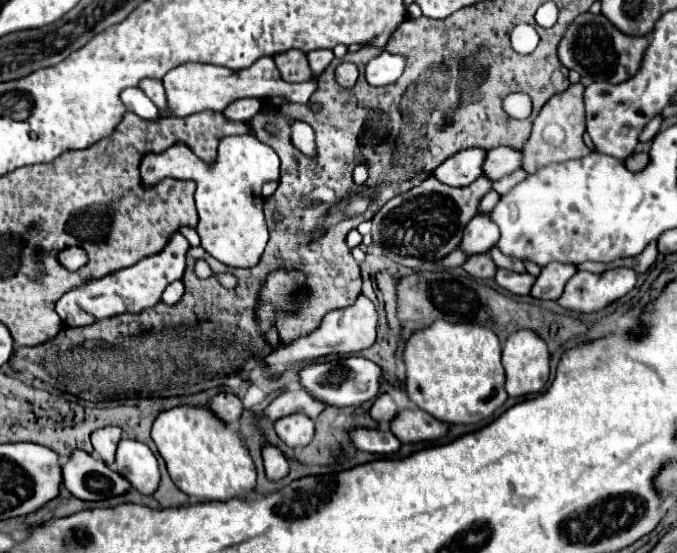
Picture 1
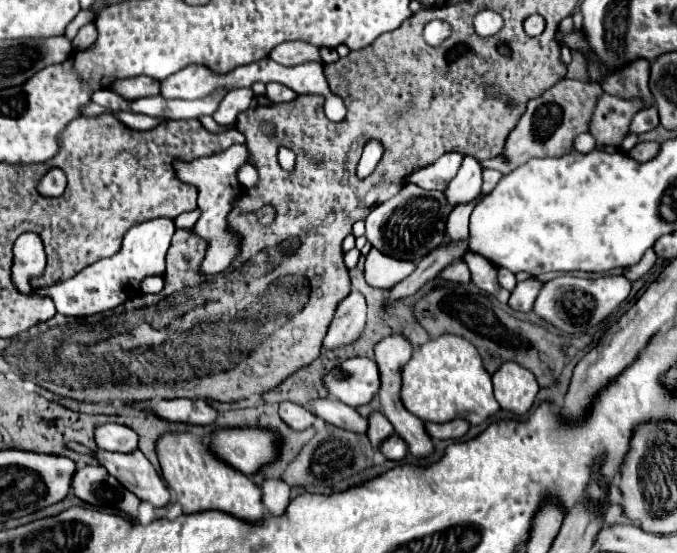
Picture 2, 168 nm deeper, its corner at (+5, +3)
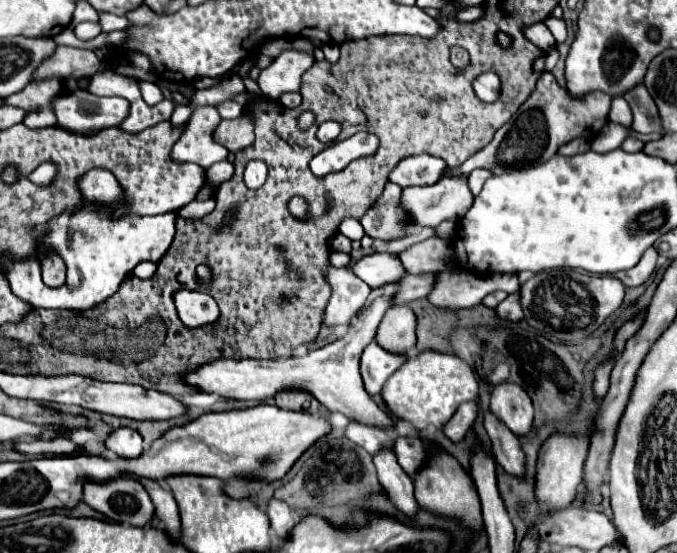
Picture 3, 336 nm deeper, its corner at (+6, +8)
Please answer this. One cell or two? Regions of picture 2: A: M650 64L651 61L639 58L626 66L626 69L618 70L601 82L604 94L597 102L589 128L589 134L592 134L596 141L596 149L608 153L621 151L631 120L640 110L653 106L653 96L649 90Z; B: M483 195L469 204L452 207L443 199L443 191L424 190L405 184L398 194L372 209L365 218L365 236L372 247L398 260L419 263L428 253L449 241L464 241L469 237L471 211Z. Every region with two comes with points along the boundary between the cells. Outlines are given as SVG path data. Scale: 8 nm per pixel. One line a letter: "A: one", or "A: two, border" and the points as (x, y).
A: two, border (604, 93), (609, 93), (623, 100), (633, 100), (636, 98), (642, 102), (643, 108)
B: two, border (453, 207), (445, 218), (444, 224), (445, 234), (448, 239)

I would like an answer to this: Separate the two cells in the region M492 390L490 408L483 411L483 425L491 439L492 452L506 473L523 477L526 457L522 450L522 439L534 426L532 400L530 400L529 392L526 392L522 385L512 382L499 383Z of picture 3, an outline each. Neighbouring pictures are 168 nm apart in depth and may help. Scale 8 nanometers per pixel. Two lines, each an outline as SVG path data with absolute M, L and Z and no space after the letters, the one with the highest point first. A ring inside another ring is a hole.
M512 382L499 383L492 390L490 408L494 416L523 439L534 426L534 406L529 392Z
M491 408L483 411L483 425L491 439L492 452L506 473L524 476L526 469L522 439L494 416Z

